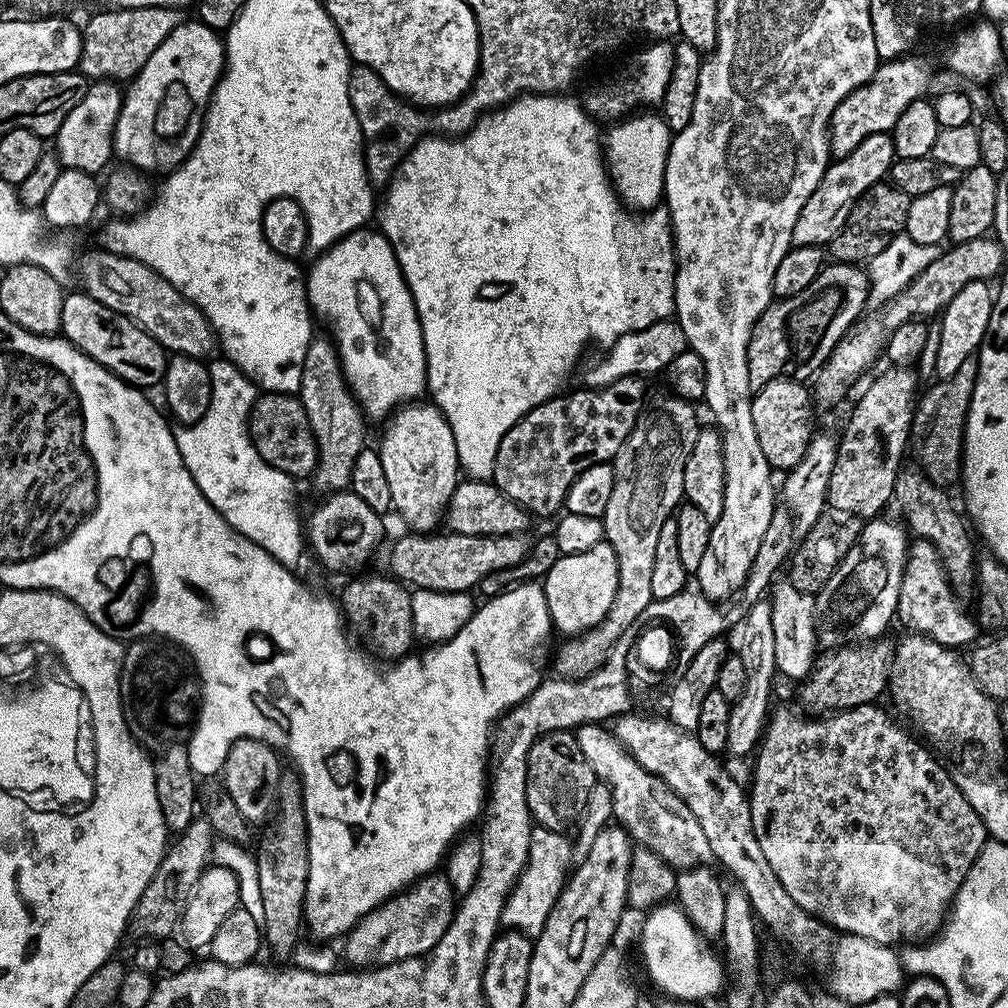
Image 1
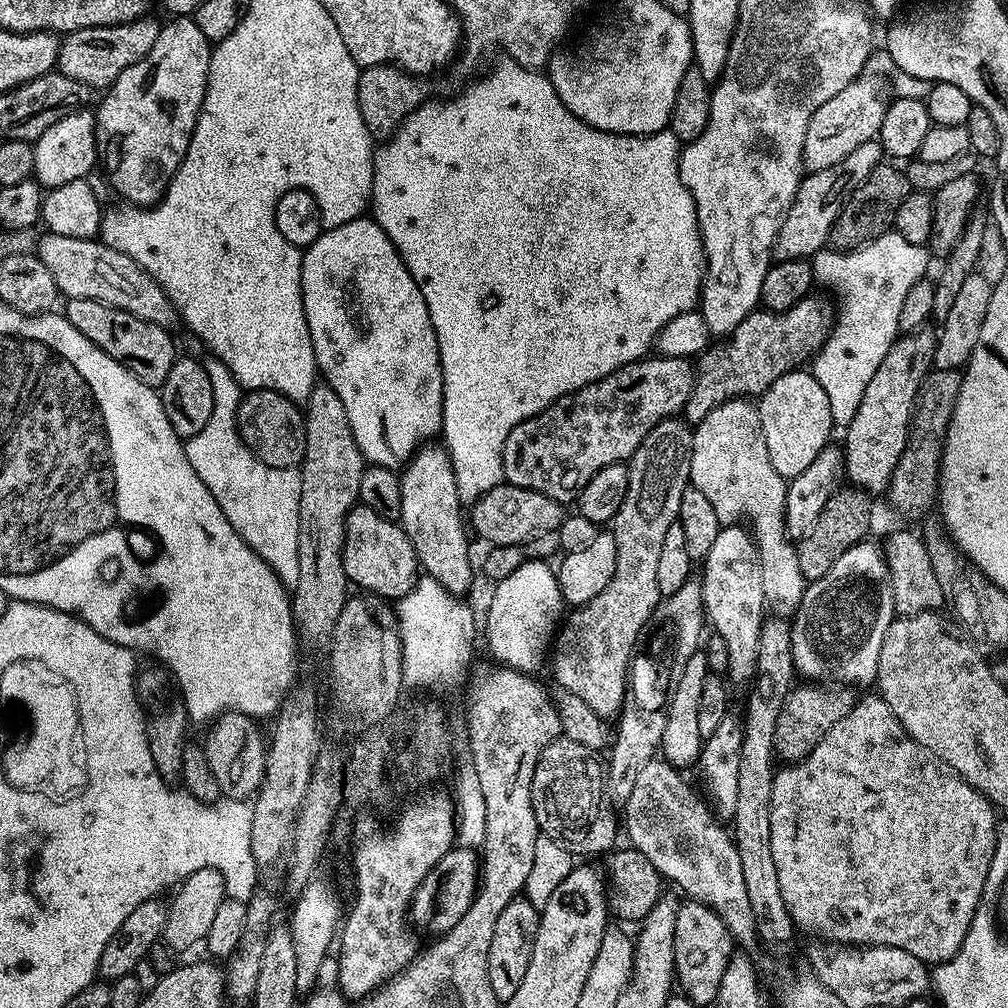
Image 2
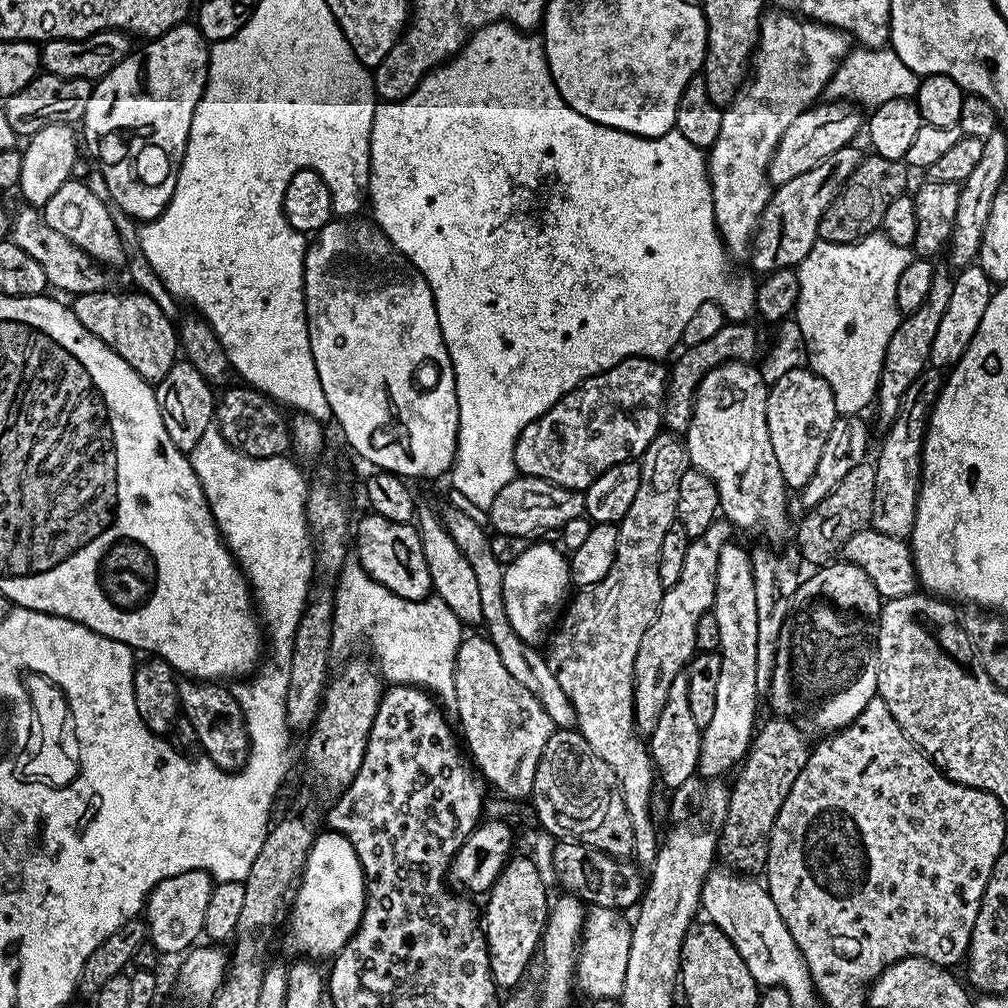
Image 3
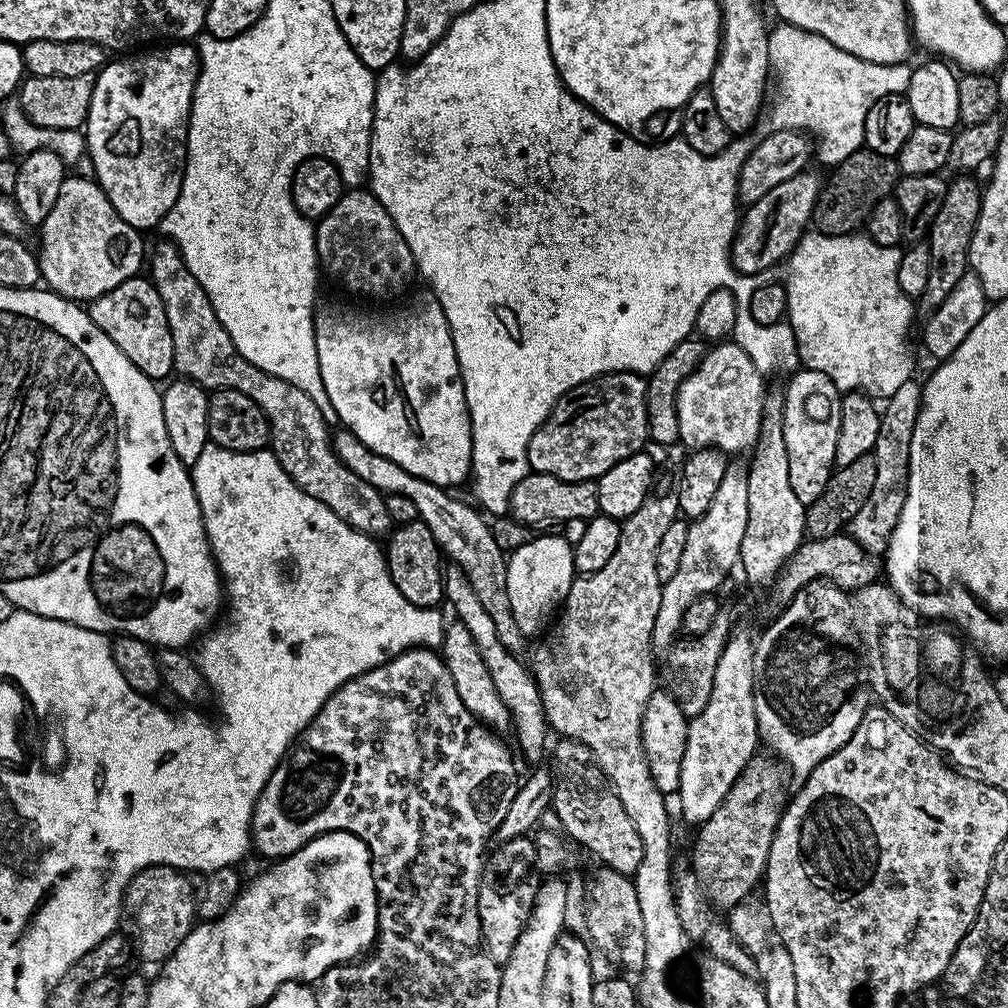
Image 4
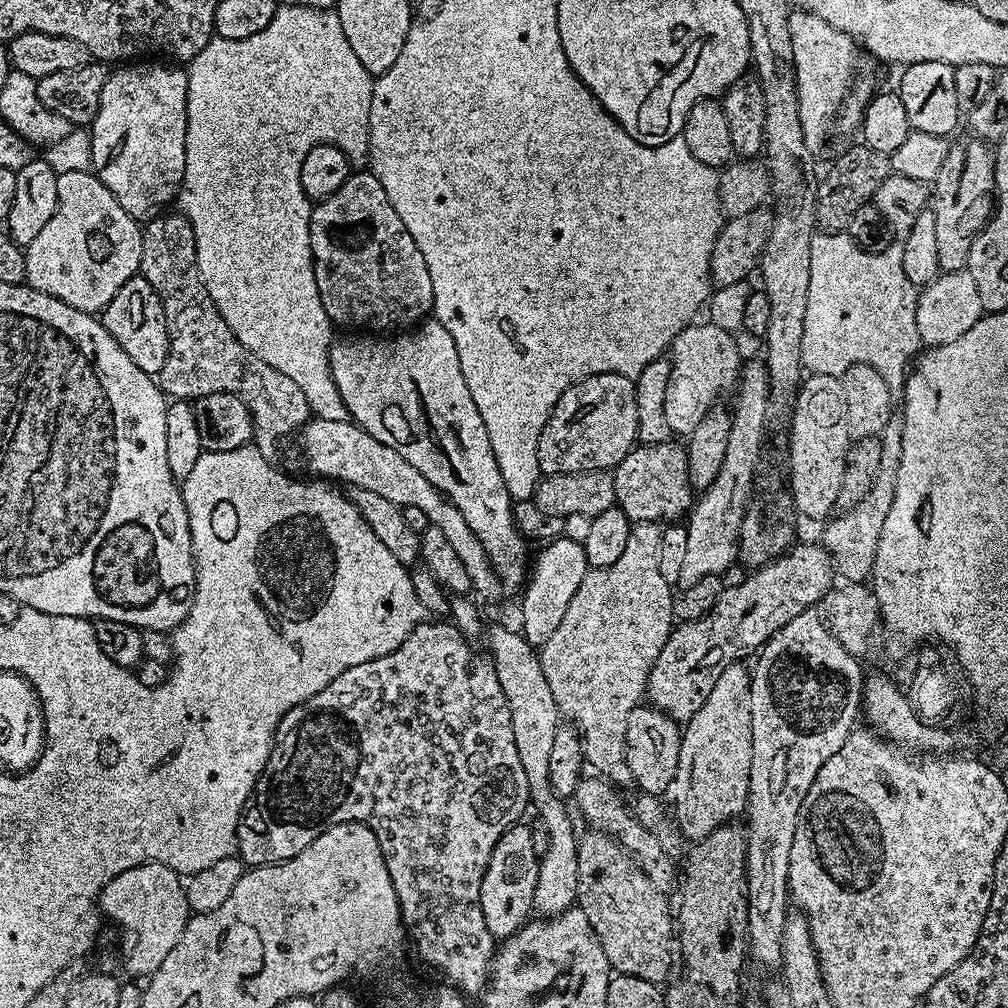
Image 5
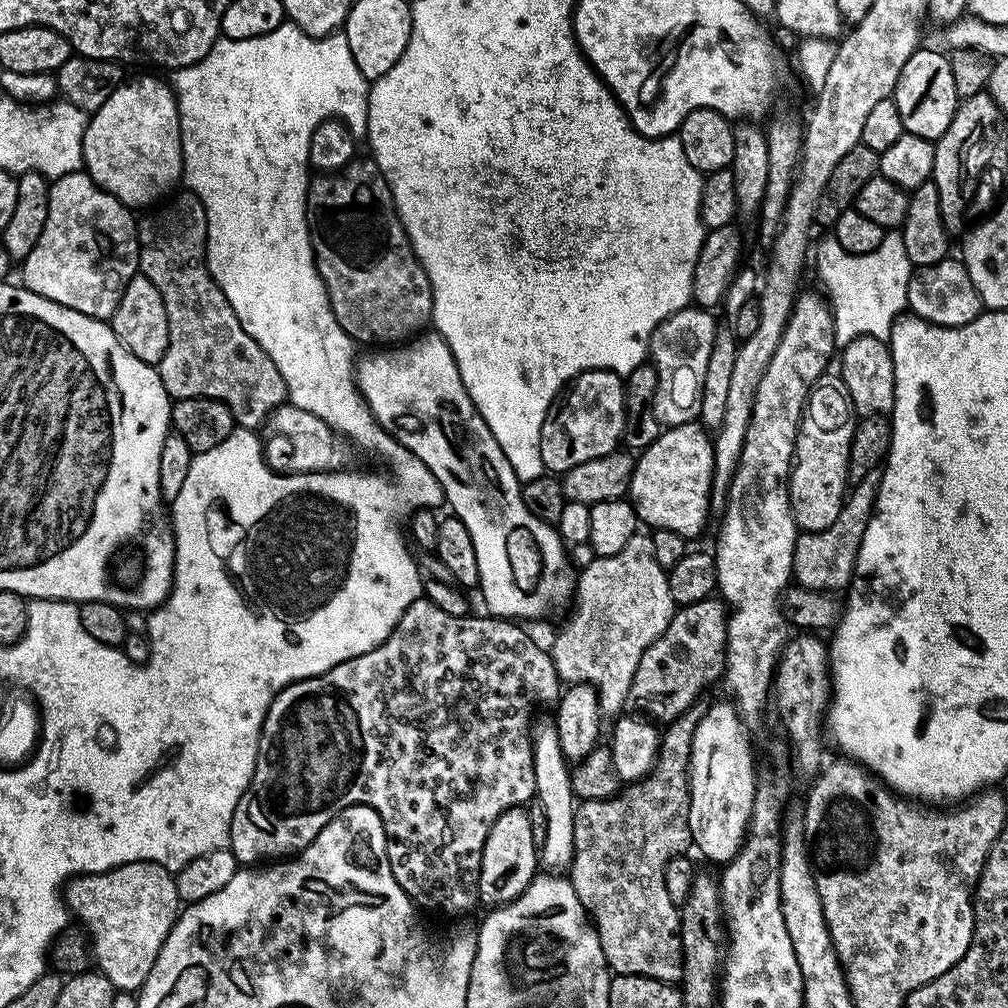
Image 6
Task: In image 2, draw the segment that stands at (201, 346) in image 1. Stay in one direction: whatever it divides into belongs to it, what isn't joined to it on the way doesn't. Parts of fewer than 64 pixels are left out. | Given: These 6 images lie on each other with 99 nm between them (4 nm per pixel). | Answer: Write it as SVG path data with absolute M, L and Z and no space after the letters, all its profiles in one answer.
M45 231L43 235L34 252L40 257L42 266L50 270L57 293L61 297L68 300L90 298L94 302L126 310L151 324L169 330L175 329L175 324L178 324L175 306L162 286L158 286L158 282L154 282L154 278L150 278L150 274L146 274L146 270L142 270L142 266L138 266L134 258L106 246L99 238L70 238L66 234L49 231Z

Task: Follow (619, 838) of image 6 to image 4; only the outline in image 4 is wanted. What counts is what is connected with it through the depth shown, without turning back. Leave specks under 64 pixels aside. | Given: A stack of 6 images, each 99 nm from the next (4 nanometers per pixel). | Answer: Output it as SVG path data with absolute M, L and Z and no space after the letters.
M601 867L600 873L587 885L588 929L591 943L621 968L643 969L646 958L646 926L638 902L635 883L612 868Z

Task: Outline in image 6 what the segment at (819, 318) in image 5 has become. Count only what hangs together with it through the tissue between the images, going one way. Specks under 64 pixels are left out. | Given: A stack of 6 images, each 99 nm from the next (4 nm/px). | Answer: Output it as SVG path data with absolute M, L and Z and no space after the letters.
M885 231L882 246L870 254L850 254L838 246L835 238L827 239L815 245L814 264L816 260L819 287L832 310L837 345L849 344L859 336L887 341L893 326L908 308L908 287L914 271L906 254L903 231Z

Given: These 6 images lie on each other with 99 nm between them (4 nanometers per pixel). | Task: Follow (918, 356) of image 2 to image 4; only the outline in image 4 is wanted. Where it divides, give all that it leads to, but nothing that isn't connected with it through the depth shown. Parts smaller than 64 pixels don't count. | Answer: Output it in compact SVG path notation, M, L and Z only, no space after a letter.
M960 174L955 177L956 181L951 181L946 190L946 198L942 202L942 210L938 210L938 214L932 223L932 230L926 237L928 245L928 253L930 254L930 275L926 281L926 290L922 290L922 294L915 301L914 312L917 317L927 318L934 314L934 310L938 310L938 306L942 306L942 302L946 302L950 290L954 290L954 285L962 279L962 274L966 274L970 269L968 266L968 255L970 254L970 242L972 235L976 229L976 223L980 217L980 202L982 199L981 185L976 185L972 181L973 177L968 174Z

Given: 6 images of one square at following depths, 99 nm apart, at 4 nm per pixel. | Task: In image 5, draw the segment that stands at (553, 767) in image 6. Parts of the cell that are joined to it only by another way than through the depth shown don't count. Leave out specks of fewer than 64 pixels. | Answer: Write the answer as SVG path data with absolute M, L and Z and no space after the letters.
M496 624L487 629L488 648L492 665L496 668L498 682L502 686L502 694L510 706L510 726L514 726L514 746L518 746L518 759L522 761L522 770L526 770L526 782L528 783L528 795L531 803L536 804L540 811L539 823L546 826L548 831L548 845L546 854L539 857L540 869L538 870L538 882L534 886L533 909L541 917L551 918L559 916L561 912L576 904L576 891L578 890L578 832L572 829L572 816L563 799L556 795L550 782L550 749L554 746L554 734L562 717L556 703L554 694L550 694L550 685L546 682L546 674L542 674L540 657L537 649L524 639L519 631L511 632L508 628Z

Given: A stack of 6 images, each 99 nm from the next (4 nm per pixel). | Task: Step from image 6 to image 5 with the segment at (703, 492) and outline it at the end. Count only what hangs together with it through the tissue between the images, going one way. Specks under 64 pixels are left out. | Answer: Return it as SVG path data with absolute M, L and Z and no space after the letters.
M676 442L640 444L633 448L626 454L626 458L622 458L622 462L616 465L612 472L612 481L616 495L615 507L623 510L626 518L637 524L679 521L694 503L694 489L688 477L688 454L681 445L679 448Z

